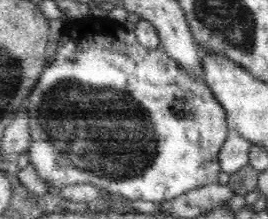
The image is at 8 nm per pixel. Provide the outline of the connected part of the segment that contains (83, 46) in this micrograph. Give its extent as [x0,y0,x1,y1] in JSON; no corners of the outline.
[22,16,229,202]

